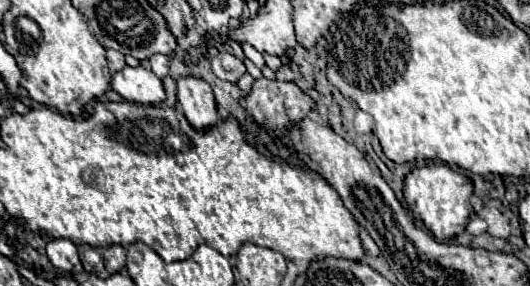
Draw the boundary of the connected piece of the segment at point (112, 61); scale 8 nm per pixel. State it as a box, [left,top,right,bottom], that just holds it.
[106,49,126,73]

